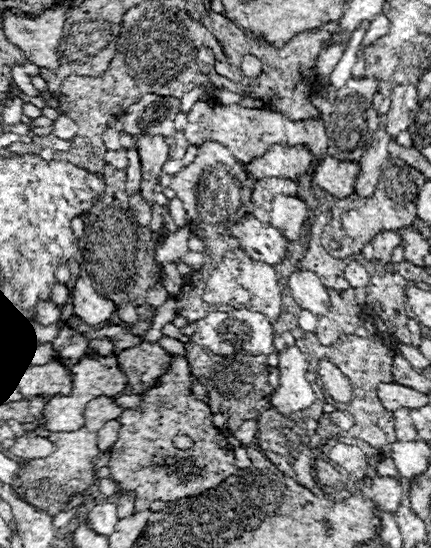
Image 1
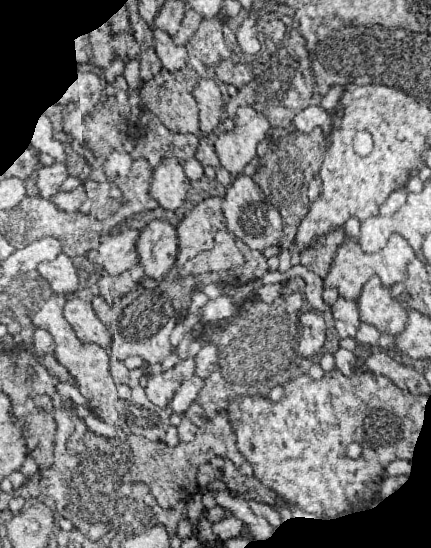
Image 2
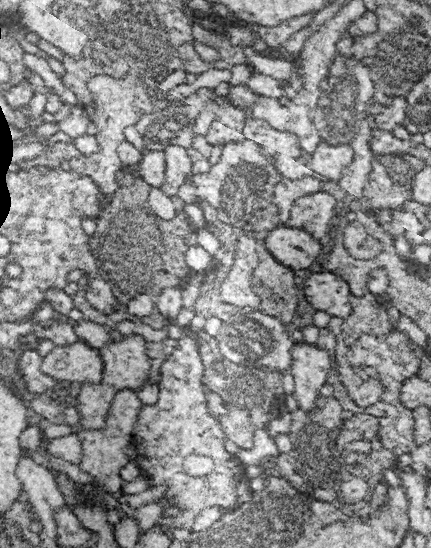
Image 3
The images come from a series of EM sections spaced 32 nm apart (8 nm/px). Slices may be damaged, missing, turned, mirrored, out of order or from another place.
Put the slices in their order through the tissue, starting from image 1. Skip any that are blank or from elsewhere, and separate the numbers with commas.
1, 2, 3

